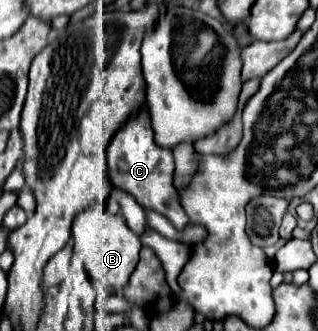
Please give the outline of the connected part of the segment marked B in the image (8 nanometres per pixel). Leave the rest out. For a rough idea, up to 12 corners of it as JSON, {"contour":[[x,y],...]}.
{"contour":[[78,214],[82,252],[96,294],[126,288],[140,238],[120,214]]}

